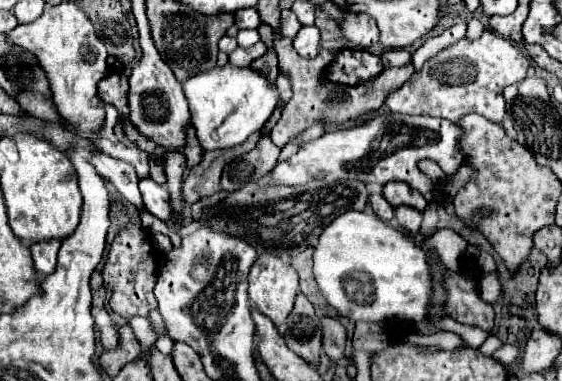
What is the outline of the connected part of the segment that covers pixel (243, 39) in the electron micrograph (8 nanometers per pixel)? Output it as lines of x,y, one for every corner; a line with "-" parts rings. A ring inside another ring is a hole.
243,29
239,30
236,36
238,46
242,48
250,48
260,40
260,34
257,29

